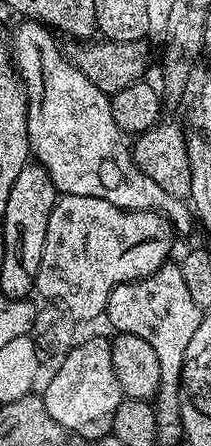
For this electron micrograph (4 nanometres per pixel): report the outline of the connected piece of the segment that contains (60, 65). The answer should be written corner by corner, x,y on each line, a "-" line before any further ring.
52,51
52,69
60,69
60,95
54,97
48,109
46,127
34,131
34,143
28,143
31,156
50,175
57,194
102,199
119,209
163,211
173,222
186,224
190,219
189,210
184,210
183,204
169,197
136,165
125,134
114,123
109,94
94,87
67,56
56,61
58,54

